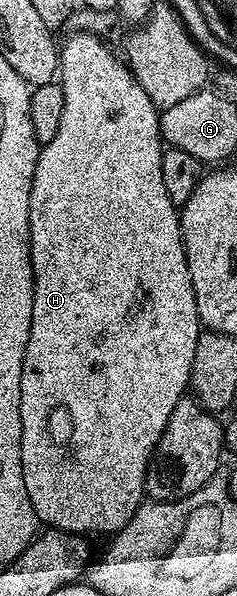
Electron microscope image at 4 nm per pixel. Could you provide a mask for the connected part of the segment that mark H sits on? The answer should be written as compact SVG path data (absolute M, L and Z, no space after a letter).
M71 34L75 35L68 37L67 44L62 44L59 53L58 78L63 84L63 92L65 93L65 109L61 109L61 125L56 129L54 137L39 148L37 169L33 173L33 185L29 193L31 268L33 269L33 281L35 284L33 285L33 321L29 329L29 341L25 349L23 368L21 369L21 385L19 386L19 399L21 401L21 465L23 466L23 476L25 477L25 493L29 493L29 501L33 505L35 515L39 519L40 524L57 531L70 531L72 535L82 535L84 537L107 535L106 537L111 537L130 521L139 504L144 502L145 488L147 486L147 467L151 464L151 457L155 454L155 448L159 445L159 438L163 435L163 430L167 428L169 413L173 413L177 401L184 398L189 391L193 357L197 349L197 337L201 334L201 324L199 314L197 313L197 297L193 297L193 281L189 277L189 265L185 257L185 249L183 248L179 211L173 205L173 201L169 201L169 193L165 193L165 184L161 178L161 157L165 150L165 142L159 133L160 112L157 110L154 101L145 93L145 89L141 89L141 85L135 80L135 74L131 72L131 68L127 66L126 62L118 54L115 56L99 40L102 38L98 34Z

